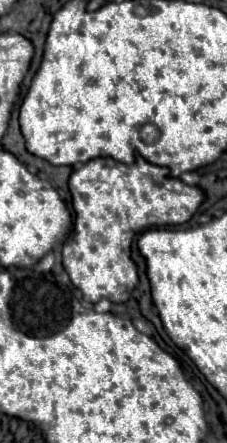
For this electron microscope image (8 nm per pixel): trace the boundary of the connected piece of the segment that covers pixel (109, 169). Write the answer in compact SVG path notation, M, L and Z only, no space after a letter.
M112 157L92 159L70 175L70 193L76 211L74 246L63 246L62 263L88 303L98 303L104 297L112 303L126 303L138 283L138 267L130 255L134 237L150 227L190 221L204 201L204 191L198 185L188 185L172 177L166 167L152 165L142 157L136 157L132 165Z

